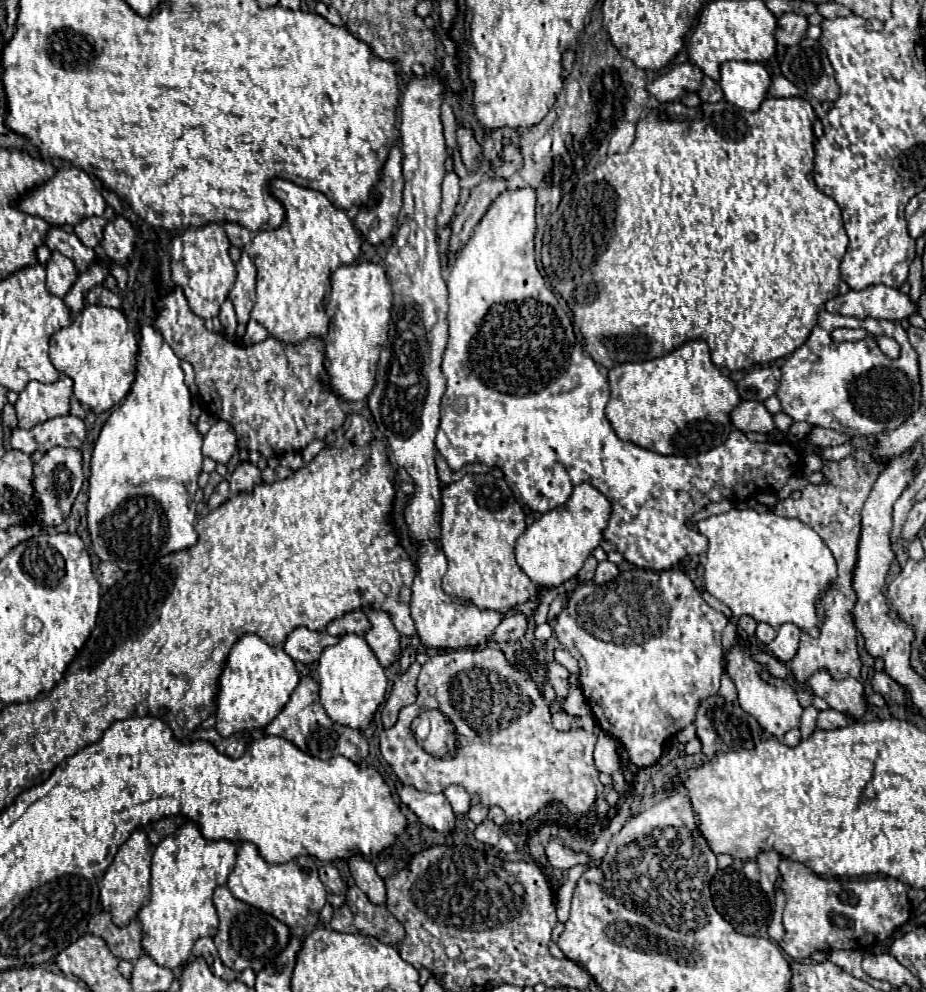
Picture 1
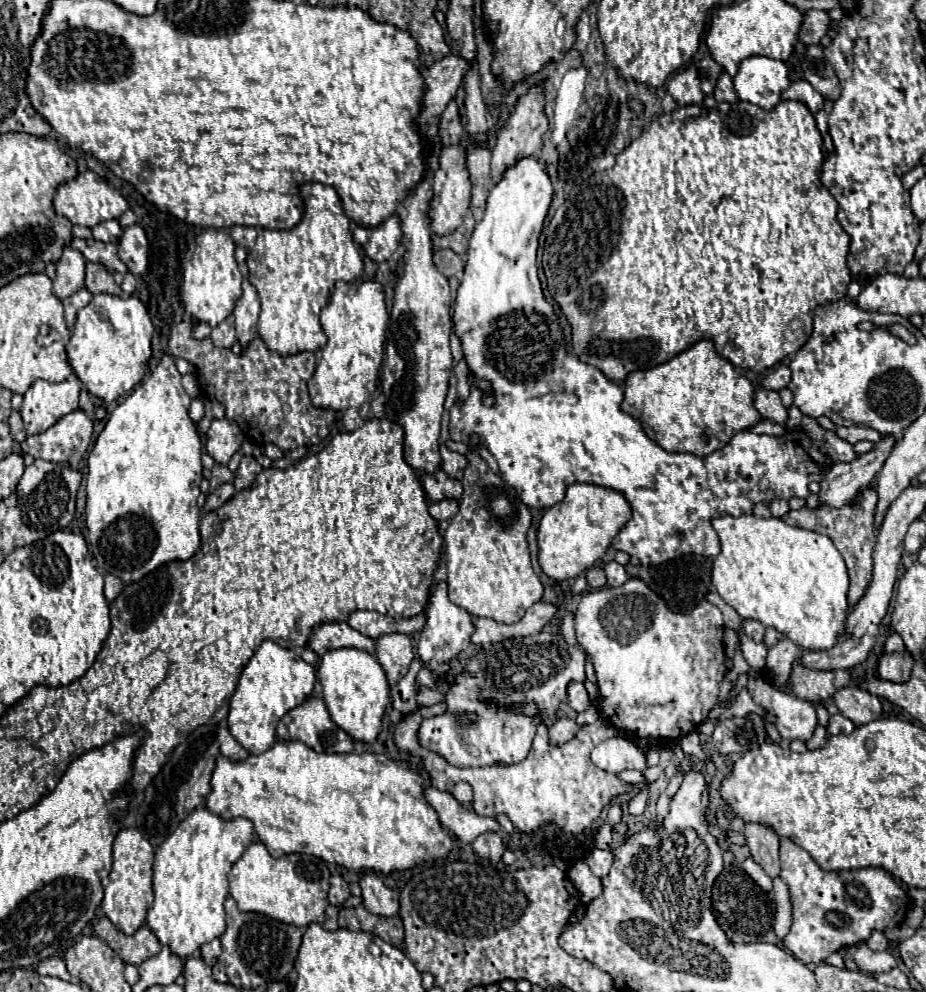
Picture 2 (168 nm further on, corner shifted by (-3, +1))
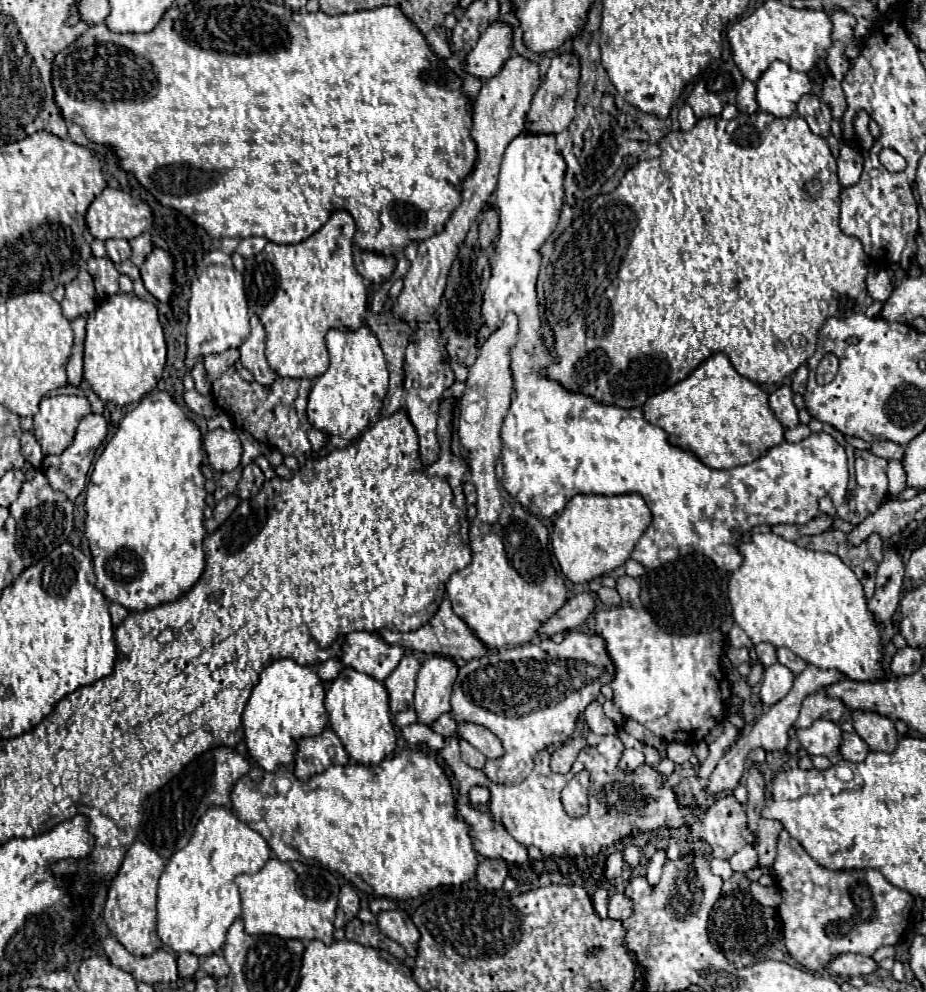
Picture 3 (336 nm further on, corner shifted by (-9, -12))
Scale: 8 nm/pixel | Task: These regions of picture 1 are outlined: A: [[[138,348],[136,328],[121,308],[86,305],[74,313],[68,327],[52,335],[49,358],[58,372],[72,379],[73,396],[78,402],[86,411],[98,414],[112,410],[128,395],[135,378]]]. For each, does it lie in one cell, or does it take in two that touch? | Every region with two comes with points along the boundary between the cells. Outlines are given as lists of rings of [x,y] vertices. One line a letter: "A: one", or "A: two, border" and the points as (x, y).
A: one

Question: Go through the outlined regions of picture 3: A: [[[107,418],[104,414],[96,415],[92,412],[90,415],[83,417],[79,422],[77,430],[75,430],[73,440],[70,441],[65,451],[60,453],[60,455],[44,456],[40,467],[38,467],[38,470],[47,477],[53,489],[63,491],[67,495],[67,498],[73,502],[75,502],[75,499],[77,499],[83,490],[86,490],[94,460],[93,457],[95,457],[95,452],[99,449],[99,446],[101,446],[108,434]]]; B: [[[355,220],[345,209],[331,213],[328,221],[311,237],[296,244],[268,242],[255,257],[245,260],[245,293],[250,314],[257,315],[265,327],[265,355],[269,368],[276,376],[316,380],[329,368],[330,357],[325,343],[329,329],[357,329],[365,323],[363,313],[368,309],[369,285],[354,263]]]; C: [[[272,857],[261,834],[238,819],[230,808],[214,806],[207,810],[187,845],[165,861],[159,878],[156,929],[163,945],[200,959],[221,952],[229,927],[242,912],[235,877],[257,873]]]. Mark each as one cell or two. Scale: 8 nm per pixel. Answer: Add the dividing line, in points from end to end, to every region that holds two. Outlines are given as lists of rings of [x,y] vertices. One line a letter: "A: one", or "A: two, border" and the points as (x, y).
A: one
B: one
C: one

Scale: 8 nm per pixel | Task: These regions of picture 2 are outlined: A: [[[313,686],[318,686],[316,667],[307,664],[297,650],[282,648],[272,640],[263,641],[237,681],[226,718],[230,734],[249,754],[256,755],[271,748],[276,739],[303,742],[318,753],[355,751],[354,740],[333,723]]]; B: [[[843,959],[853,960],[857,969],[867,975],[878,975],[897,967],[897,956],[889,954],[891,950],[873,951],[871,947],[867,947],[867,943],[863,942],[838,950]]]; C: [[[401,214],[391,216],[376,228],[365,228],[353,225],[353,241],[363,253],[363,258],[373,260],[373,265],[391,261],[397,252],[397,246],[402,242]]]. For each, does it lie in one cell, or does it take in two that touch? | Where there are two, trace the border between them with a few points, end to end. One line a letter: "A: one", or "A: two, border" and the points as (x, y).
A: two, border (315, 693), (293, 707), (279, 720), (275, 729), (277, 738)
B: one
C: one

